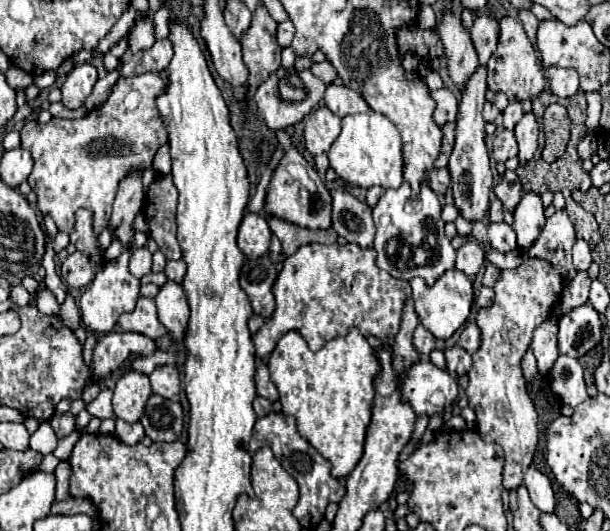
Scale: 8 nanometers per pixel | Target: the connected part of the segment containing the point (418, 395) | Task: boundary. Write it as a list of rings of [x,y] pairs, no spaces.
[[[421,361],[407,371],[401,385],[401,401],[409,403],[417,417],[442,414],[445,405],[457,399],[457,393],[459,385],[455,377],[433,363]]]

